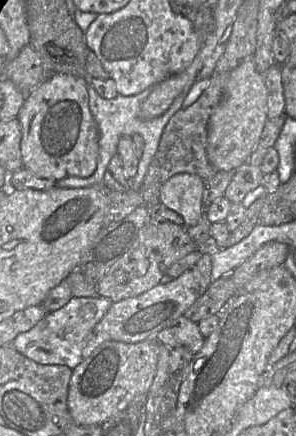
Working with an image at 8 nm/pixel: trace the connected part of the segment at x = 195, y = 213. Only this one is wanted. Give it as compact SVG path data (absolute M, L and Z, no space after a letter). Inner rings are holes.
M179 173L162 186L159 202L184 219L185 227L197 225L204 213L204 180L195 174Z

